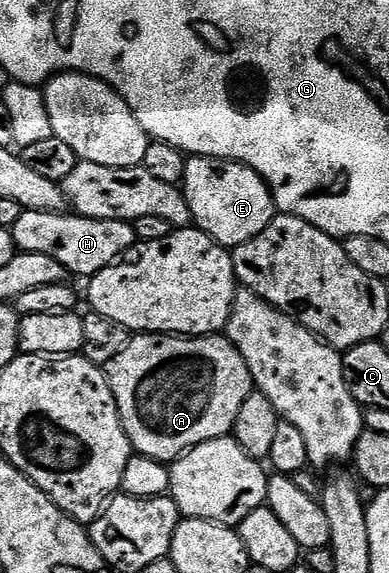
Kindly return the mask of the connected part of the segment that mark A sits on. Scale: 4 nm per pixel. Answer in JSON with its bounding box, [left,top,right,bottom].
[106,333,254,465]

